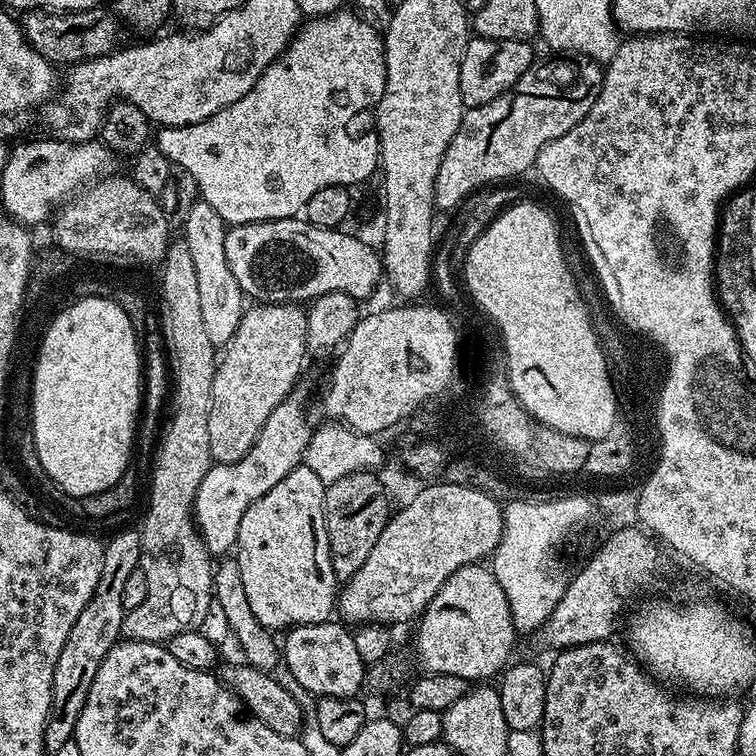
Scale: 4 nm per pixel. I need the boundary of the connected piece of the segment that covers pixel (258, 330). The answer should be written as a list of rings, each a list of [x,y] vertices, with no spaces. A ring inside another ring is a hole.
[[[253,303],[240,319],[232,340],[226,345],[228,352],[219,357],[214,374],[214,390],[210,398],[210,454],[218,464],[238,462],[254,446],[266,418],[297,387],[296,379],[304,368],[304,356],[308,352],[306,326],[308,313],[299,303],[261,304]]]

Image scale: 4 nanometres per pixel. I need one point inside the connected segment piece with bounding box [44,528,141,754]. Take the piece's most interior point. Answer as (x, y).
(98, 628)

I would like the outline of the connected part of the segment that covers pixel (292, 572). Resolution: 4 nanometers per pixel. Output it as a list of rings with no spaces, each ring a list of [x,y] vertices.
[[[301,462],[297,468],[290,470],[290,474],[286,474],[286,478],[282,478],[282,482],[271,489],[266,490],[266,494],[262,494],[262,498],[258,498],[246,510],[246,514],[242,514],[242,526],[238,526],[238,538],[234,555],[238,566],[242,566],[242,587],[246,589],[246,599],[250,601],[250,610],[254,610],[254,618],[258,618],[258,622],[262,622],[262,626],[266,626],[269,630],[287,630],[296,628],[299,624],[323,624],[329,619],[331,612],[335,613],[338,608],[338,581],[334,574],[334,566],[330,566],[330,542],[326,534],[326,518],[324,517],[324,489],[325,485],[322,478],[318,478],[318,474],[314,474],[314,470],[310,470]]]

